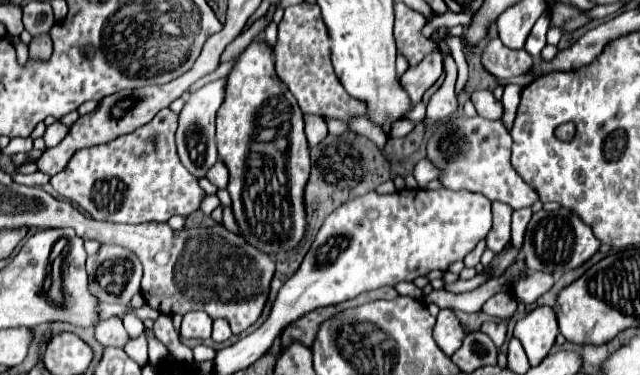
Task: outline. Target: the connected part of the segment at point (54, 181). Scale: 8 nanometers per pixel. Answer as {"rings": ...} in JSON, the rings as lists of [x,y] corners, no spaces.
{"rings":[[[161,109],[147,125],[135,129],[133,133],[121,135],[105,145],[79,149],[71,157],[69,165],[61,173],[51,177],[51,185],[61,197],[77,203],[89,215],[93,215],[93,219],[101,221],[147,223],[147,221],[169,221],[173,215],[187,217],[199,209],[205,193],[197,185],[197,177],[193,177],[177,159],[175,131],[177,131],[177,113],[173,113],[171,109]]]}

